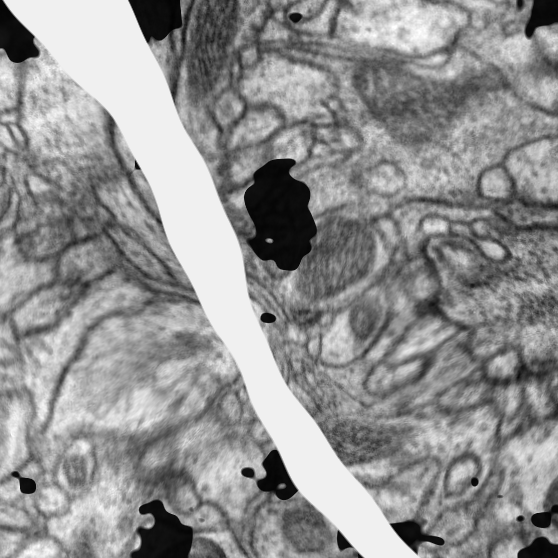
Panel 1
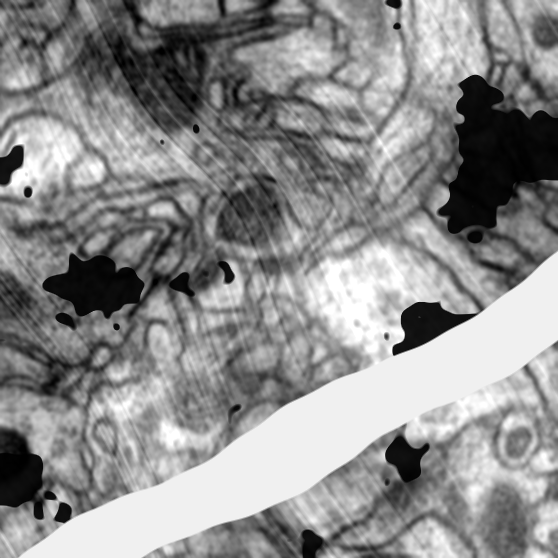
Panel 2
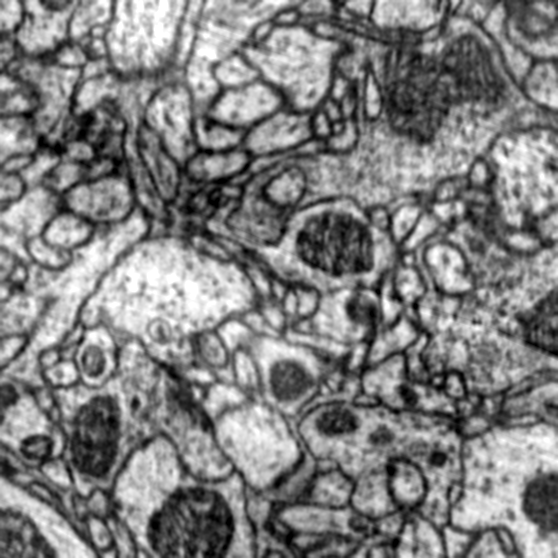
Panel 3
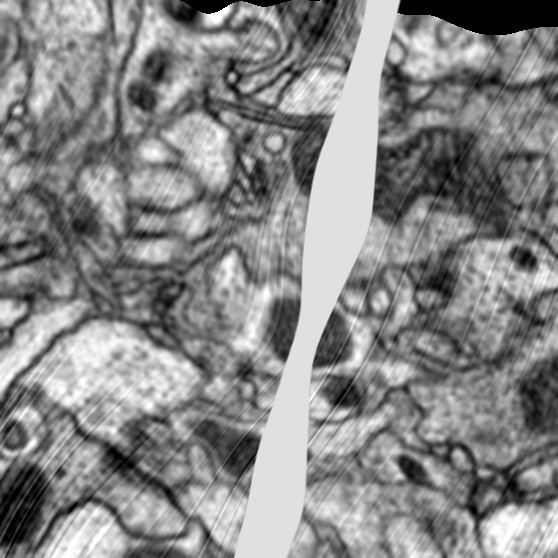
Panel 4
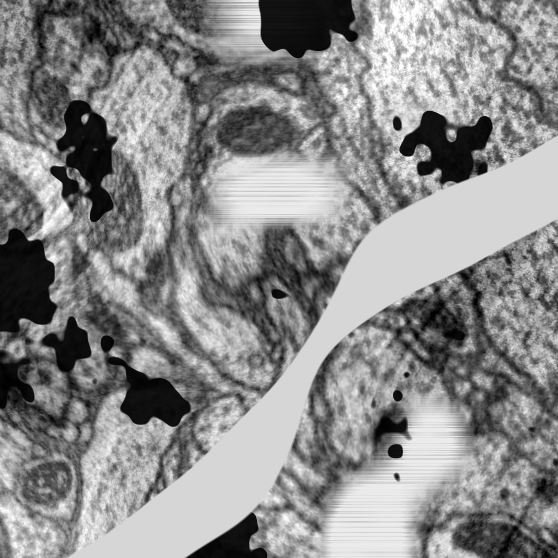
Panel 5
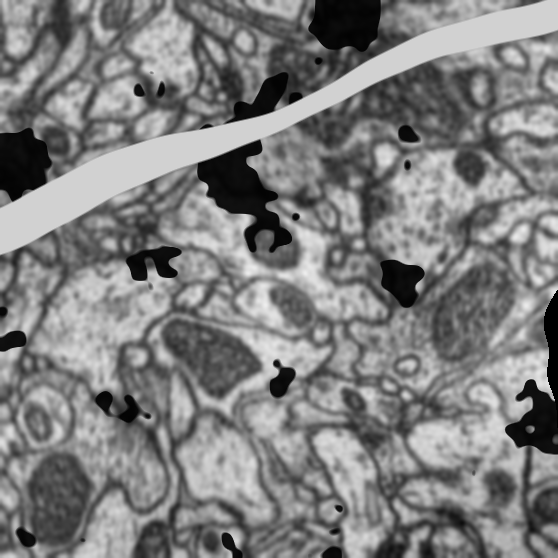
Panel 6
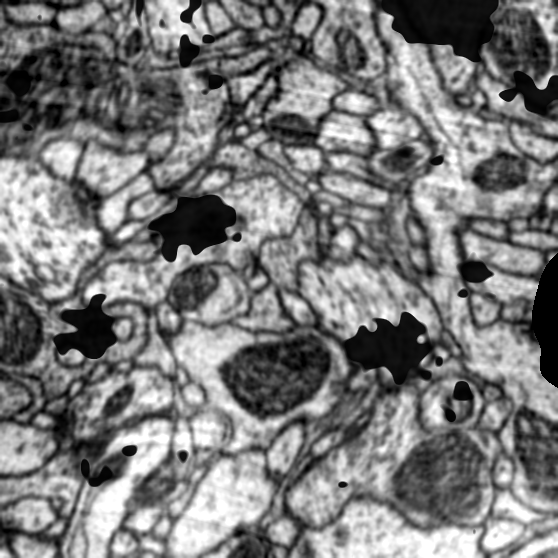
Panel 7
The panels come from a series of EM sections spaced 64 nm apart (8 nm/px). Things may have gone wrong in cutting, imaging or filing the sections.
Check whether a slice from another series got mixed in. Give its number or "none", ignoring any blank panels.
5

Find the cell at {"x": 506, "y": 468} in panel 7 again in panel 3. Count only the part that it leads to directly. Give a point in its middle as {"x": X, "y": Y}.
{"x": 43, "y": 397}

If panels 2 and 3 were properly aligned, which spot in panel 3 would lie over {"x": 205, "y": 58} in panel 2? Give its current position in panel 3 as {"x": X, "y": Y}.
{"x": 381, "y": 60}

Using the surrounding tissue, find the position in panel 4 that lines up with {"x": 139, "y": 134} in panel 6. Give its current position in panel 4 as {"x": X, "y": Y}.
{"x": 173, "y": 233}

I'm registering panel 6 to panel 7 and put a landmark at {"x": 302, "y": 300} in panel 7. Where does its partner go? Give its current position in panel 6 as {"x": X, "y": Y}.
{"x": 175, "y": 291}

